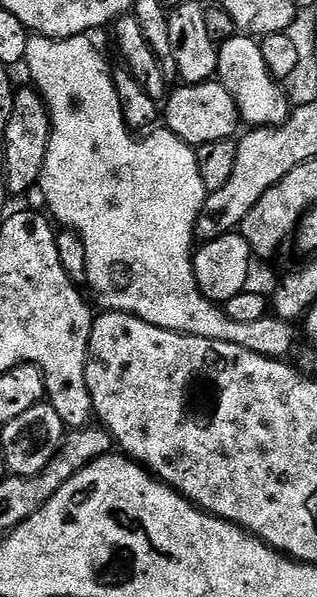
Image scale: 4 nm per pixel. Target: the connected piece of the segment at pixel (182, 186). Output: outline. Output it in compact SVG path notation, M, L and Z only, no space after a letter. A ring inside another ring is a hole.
M31 36L28 40L28 52L26 53L24 70L30 73L30 78L34 81L31 82L33 89L38 91L46 111L50 114L50 139L48 140L48 152L42 165L42 177L40 179L42 198L46 201L47 206L45 209L49 211L53 221L59 227L72 230L80 236L80 240L84 244L84 250L88 256L86 282L88 286L91 286L95 290L95 299L93 298L93 301L95 303L98 301L102 305L101 309L103 311L115 310L116 312L131 314L148 324L156 324L160 328L171 330L177 334L204 336L204 340L224 340L224 344L240 344L240 348L248 348L265 358L289 359L291 357L289 354L293 352L294 345L298 342L298 334L294 331L295 327L291 323L283 322L277 316L267 316L247 326L236 323L235 320L230 319L226 315L225 309L221 305L210 302L197 286L192 251L196 246L198 217L202 211L202 206L206 202L208 191L204 188L204 180L200 180L200 168L198 167L198 156L195 147L189 146L188 143L180 140L172 131L165 128L155 129L145 136L135 136L132 133L124 120L122 101L114 87L112 66L106 63L105 56L89 42L90 40L86 36L80 38L44 38L41 36Z

